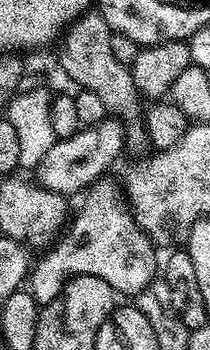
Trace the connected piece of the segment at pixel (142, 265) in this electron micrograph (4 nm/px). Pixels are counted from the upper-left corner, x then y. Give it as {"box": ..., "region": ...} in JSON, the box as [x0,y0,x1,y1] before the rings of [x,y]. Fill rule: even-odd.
{"box":[30,185,157,305],"region":[[[104,185],[93,186],[83,196],[84,208],[77,219],[75,216],[71,220],[68,235],[61,234],[55,246],[47,250],[37,263],[35,260],[30,271],[30,290],[37,303],[43,305],[57,299],[70,277],[77,275],[102,277],[106,285],[128,297],[134,297],[157,278],[157,248],[131,214],[126,213],[121,188],[100,186]]]}

